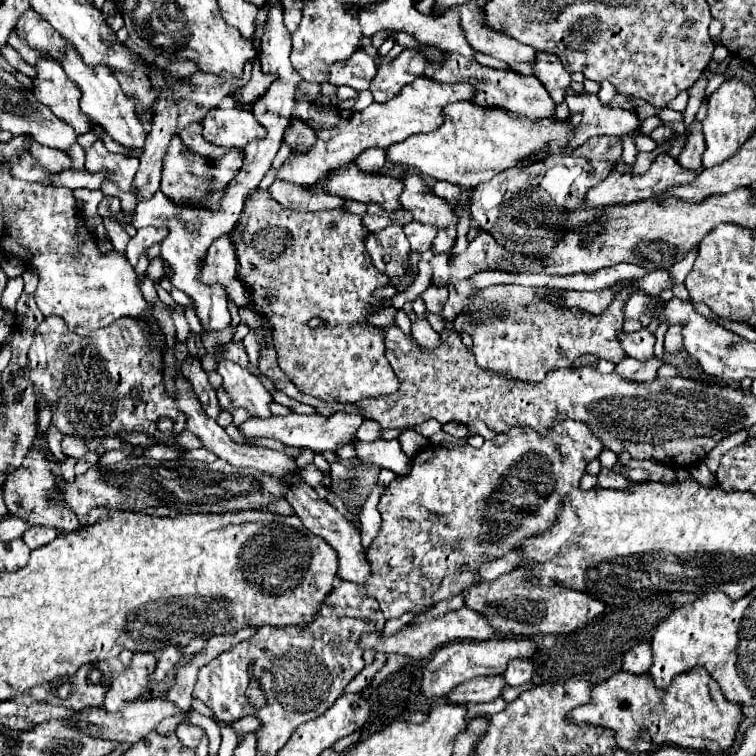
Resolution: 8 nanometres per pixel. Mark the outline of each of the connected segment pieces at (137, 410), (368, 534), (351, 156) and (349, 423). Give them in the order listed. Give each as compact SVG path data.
M46 317L34 335L34 341L28 351L30 375L38 395L38 401L46 401L52 405L54 417L52 423L58 427L60 433L80 437L80 439L94 439L94 437L114 437L120 431L138 431L156 435L158 433L158 419L172 417L174 427L166 435L178 435L186 429L186 415L178 411L174 399L166 393L162 381L162 363L156 351L150 351L146 345L146 325L138 319L124 317L116 323L92 331L92 335L80 337L68 331L66 323L60 317Z
M376 485L371 494L367 498L367 501L362 507L362 515L360 515L360 521L362 521L362 547L368 549L370 543L374 541L376 533L380 531L380 513L378 513L377 505L383 494L383 488Z
M416 79L414 83L406 85L394 99L388 103L372 103L364 111L356 111L352 119L342 119L334 127L316 129L316 143L306 153L292 151L290 157L284 161L280 171L276 173L278 179L286 179L296 185L320 185L332 171L348 167L348 163L354 163L354 159L370 149L380 147L388 149L394 143L400 143L408 139L410 135L428 133L440 127L444 121L442 107L456 101L466 101L474 95L474 87L470 83L456 83L456 85L444 85L436 83L432 79Z
M356 409L354 413L336 413L330 417L324 417L324 415L286 415L286 417L268 417L268 419L250 417L238 427L238 431L246 439L268 437L268 439L276 439L290 447L302 447L314 453L324 453L324 451L338 451L342 445L354 439L354 433L362 423L364 423L364 417Z

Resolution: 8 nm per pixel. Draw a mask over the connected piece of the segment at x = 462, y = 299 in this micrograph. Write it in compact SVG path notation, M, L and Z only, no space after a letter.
M464 279L462 283L456 283L450 281L450 297L448 301L442 305L442 317L444 321L452 321L458 313L462 313L464 309L468 309L468 303L470 303L470 293L472 293L474 287L470 287L470 281Z

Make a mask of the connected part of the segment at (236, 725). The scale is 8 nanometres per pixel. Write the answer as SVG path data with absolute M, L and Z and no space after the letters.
M249 715L244 717L244 719L240 719L240 721L223 724L231 727L233 731L238 735L242 733L252 733L254 729L258 729L258 727L260 727L258 723L260 723L260 721L258 721L256 717L254 717L253 715Z

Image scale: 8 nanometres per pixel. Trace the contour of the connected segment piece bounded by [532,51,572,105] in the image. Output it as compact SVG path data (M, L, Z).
M544 51L536 55L536 63L532 63L532 75L540 79L544 87L548 87L548 93L556 105L564 101L572 79L570 79L570 73L560 63L560 59L556 59L556 55L544 53Z

